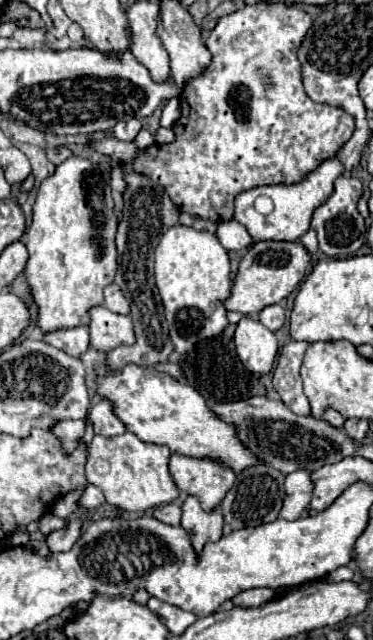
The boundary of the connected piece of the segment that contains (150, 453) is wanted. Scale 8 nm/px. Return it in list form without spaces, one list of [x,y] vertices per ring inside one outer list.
[[[131,432],[113,436],[113,438],[95,436],[85,464],[85,476],[89,484],[103,490],[105,500],[111,506],[127,512],[139,512],[139,510],[143,512],[153,506],[171,504],[179,496],[179,490],[167,468],[169,456],[171,456],[171,450],[167,446],[141,442]]]

